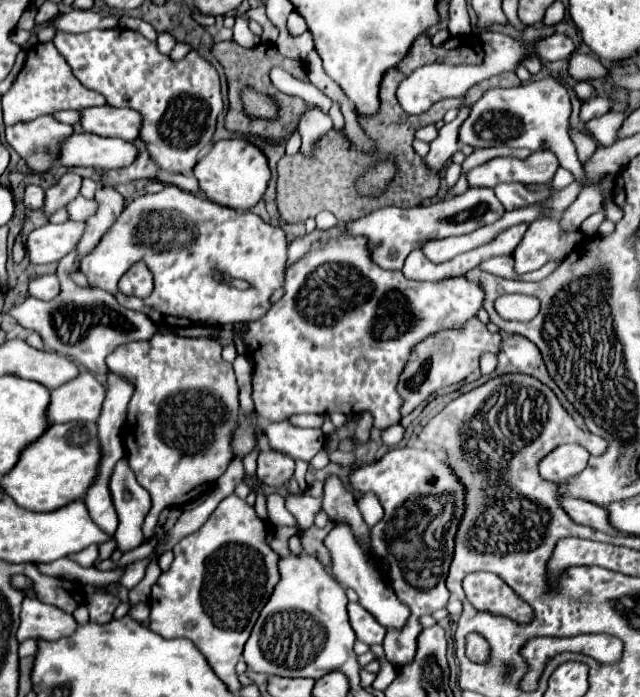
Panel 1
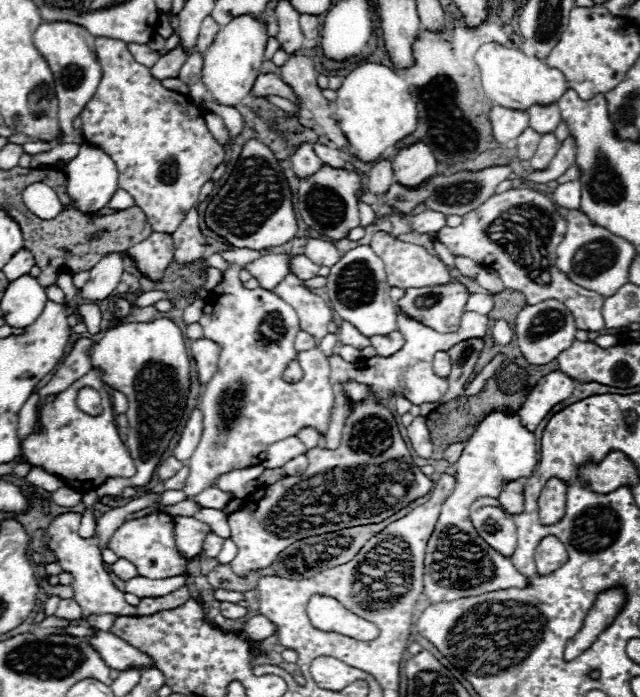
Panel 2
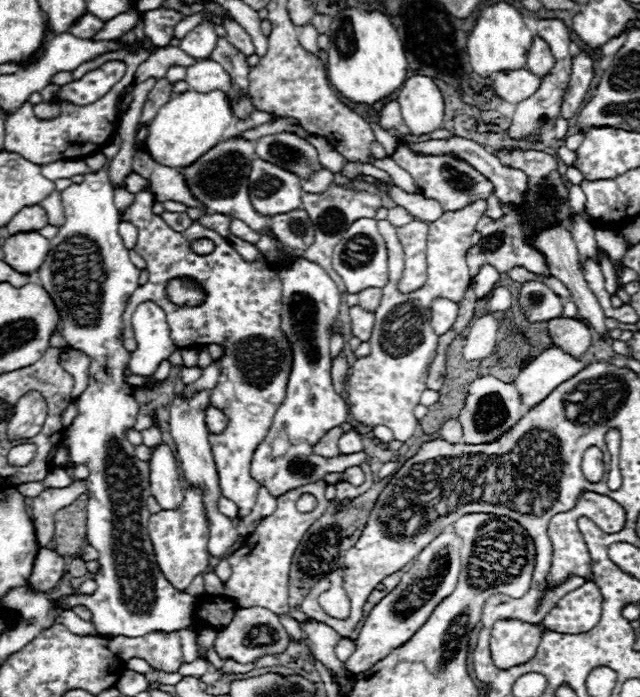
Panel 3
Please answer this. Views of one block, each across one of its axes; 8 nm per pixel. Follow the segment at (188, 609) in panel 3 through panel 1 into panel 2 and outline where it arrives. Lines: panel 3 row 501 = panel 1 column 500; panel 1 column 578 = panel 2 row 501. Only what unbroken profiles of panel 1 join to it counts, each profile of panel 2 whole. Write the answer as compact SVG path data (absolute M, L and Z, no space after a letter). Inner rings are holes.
M166 490L166 492L162 494L162 502L160 502L160 506L178 504L178 502L182 502L184 498L186 498L186 494L184 494L182 490Z

